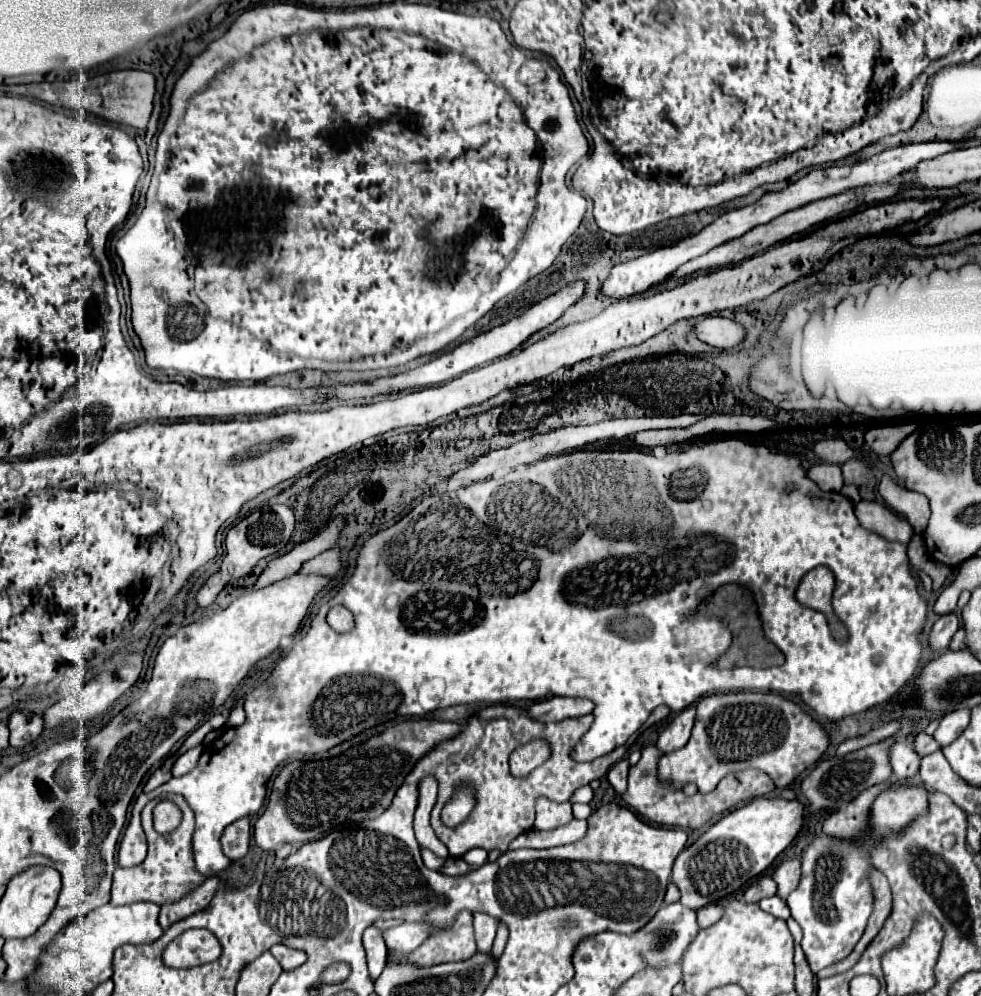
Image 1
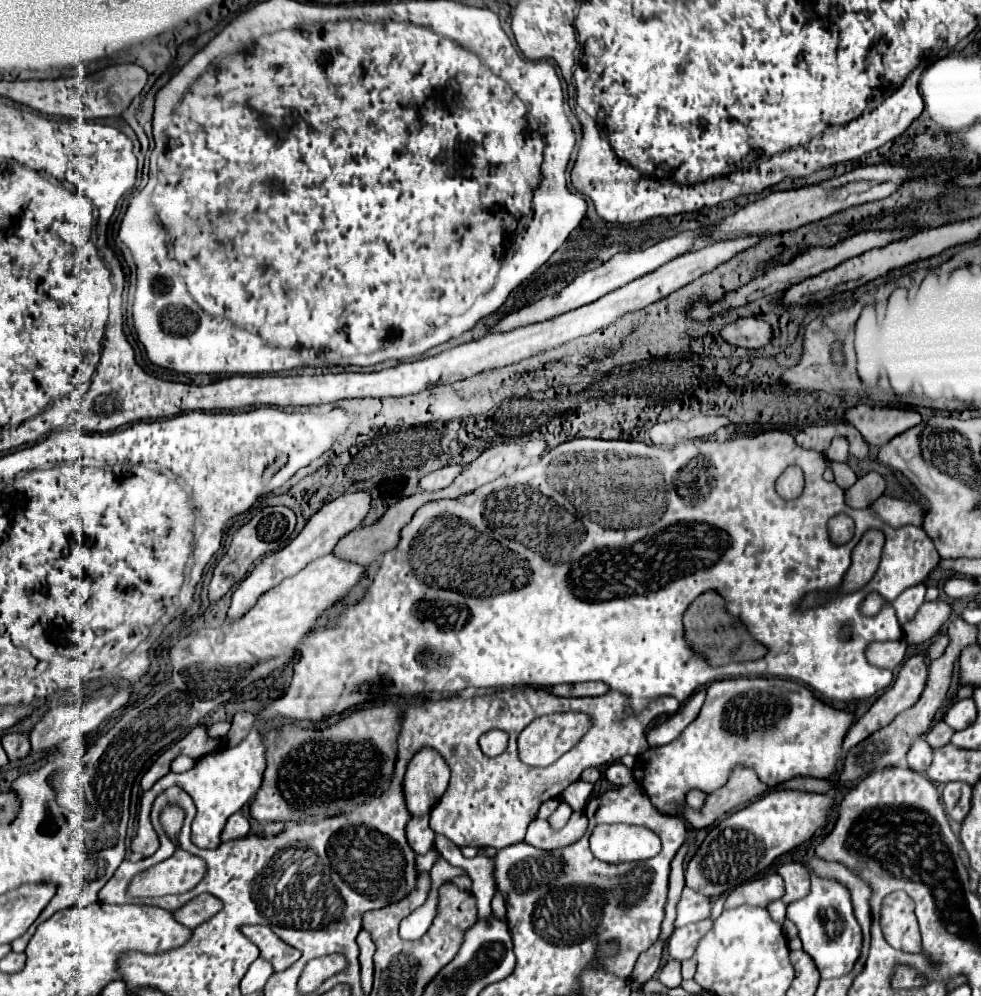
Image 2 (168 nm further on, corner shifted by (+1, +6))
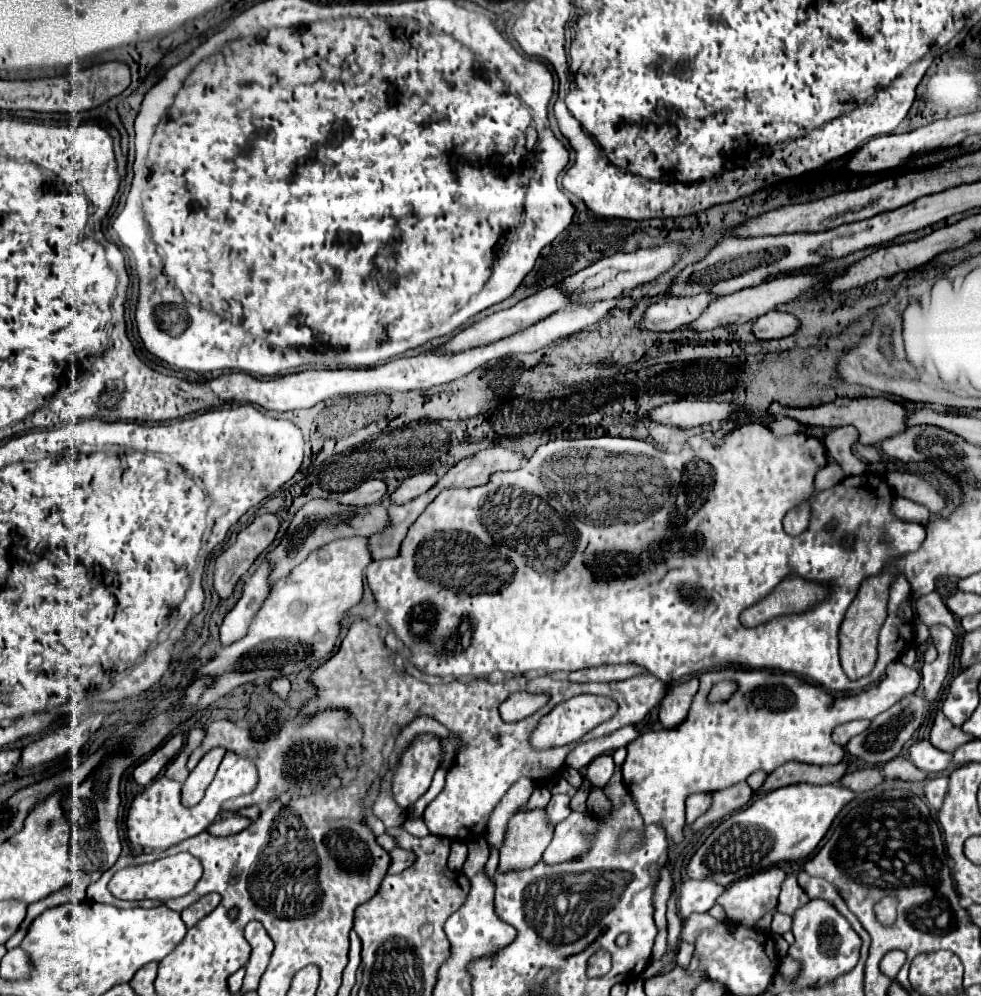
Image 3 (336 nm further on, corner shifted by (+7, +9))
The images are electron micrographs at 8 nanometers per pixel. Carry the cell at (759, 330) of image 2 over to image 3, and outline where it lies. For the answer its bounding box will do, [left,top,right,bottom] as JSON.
[754,311,800,339]

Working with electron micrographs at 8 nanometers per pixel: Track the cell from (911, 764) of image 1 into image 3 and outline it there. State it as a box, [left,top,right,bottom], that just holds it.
[910,741,952,773]

